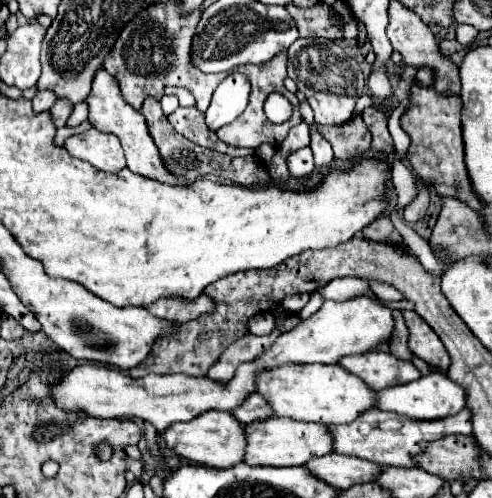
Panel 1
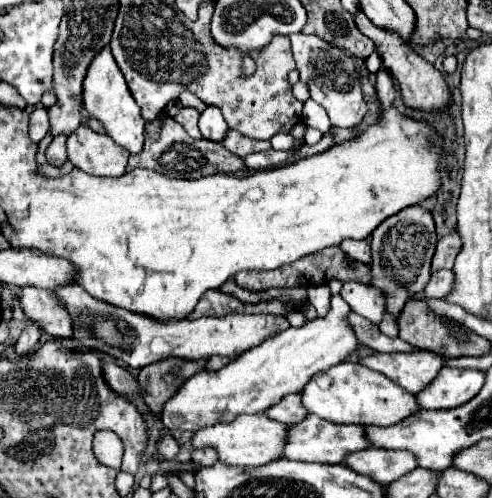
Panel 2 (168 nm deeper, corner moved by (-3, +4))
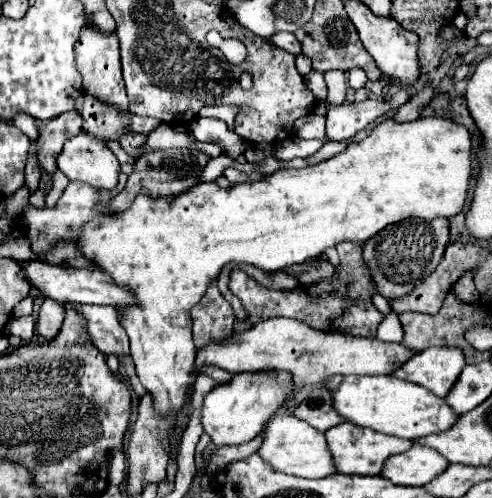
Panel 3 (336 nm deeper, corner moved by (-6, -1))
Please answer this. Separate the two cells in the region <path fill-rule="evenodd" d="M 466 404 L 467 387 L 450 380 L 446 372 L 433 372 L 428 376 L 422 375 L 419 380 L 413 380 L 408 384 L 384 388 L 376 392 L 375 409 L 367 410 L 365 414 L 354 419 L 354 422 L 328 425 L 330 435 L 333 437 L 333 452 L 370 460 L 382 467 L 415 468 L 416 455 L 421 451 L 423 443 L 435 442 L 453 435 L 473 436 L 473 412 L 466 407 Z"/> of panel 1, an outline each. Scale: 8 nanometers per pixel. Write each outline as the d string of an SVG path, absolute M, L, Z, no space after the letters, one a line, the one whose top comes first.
M433 372L422 375L419 380L408 384L391 386L376 392L377 409L392 411L403 417L419 421L437 421L440 418L453 417L467 404L467 387L448 378L447 373Z
M467 407L453 417L440 418L437 421L419 421L375 408L359 415L354 422L328 425L328 428L333 437L333 452L370 460L382 467L415 468L416 455L421 451L423 443L435 442L453 435L473 436L472 420L473 412Z

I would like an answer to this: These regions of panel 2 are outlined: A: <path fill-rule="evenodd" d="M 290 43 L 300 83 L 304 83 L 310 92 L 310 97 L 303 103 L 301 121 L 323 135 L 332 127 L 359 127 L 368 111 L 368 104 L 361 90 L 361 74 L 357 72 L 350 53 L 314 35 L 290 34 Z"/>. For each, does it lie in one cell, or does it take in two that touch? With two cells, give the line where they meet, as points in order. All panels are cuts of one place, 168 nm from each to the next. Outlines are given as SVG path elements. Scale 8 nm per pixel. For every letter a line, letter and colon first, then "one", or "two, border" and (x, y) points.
A: two, border (309, 97), (325, 111), (332, 126)

